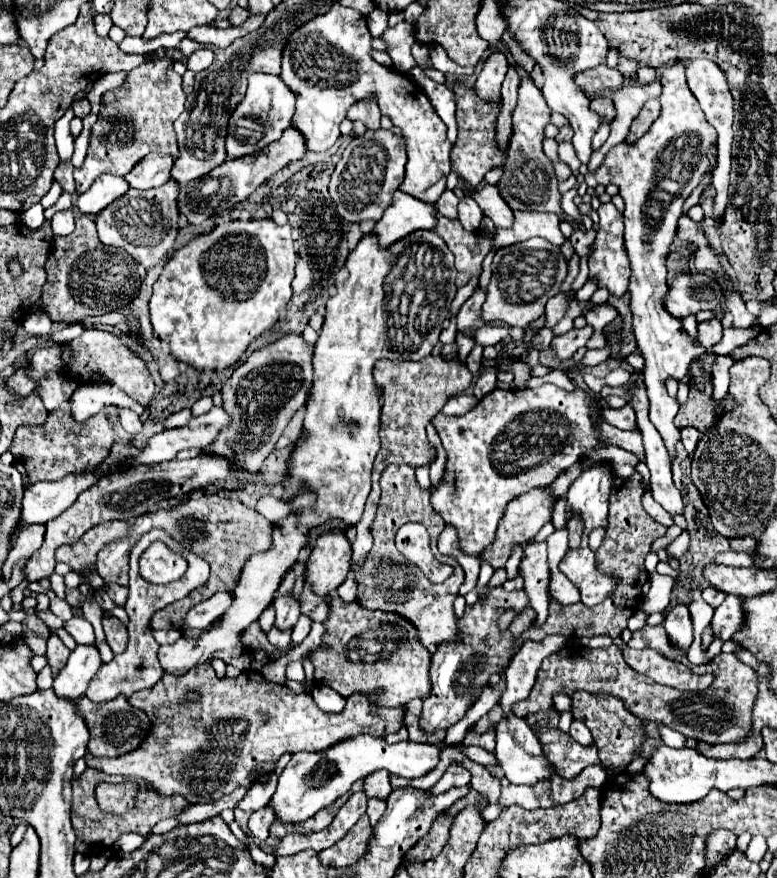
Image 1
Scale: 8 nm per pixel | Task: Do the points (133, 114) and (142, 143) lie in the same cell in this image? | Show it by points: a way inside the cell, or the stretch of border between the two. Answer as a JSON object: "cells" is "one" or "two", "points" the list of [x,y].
{"cells":"one","points":[[144,128]]}

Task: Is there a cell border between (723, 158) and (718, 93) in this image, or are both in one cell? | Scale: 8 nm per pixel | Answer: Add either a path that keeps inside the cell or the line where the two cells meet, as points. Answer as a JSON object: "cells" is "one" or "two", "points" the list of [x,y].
{"cells":"one","points":[[726,125]]}

